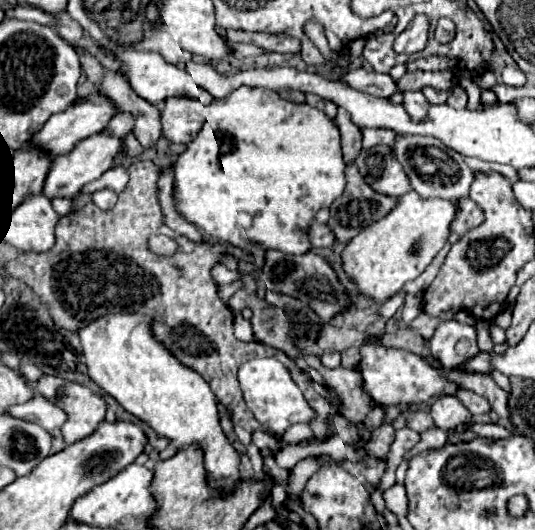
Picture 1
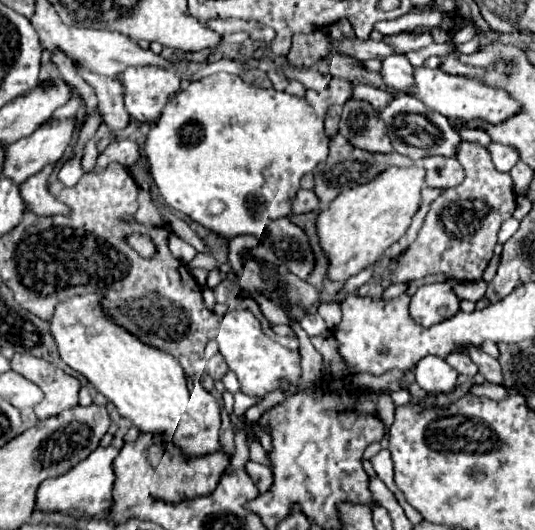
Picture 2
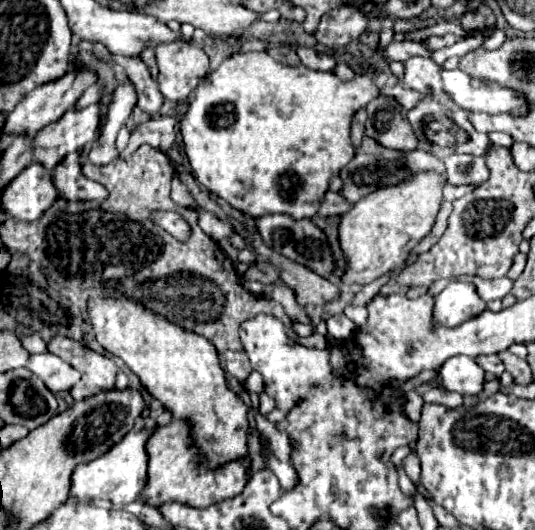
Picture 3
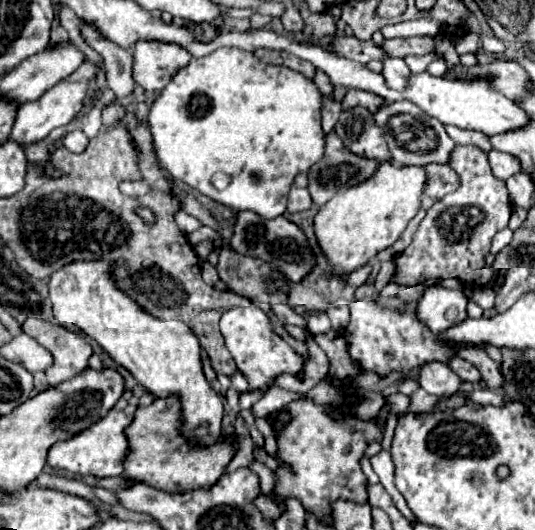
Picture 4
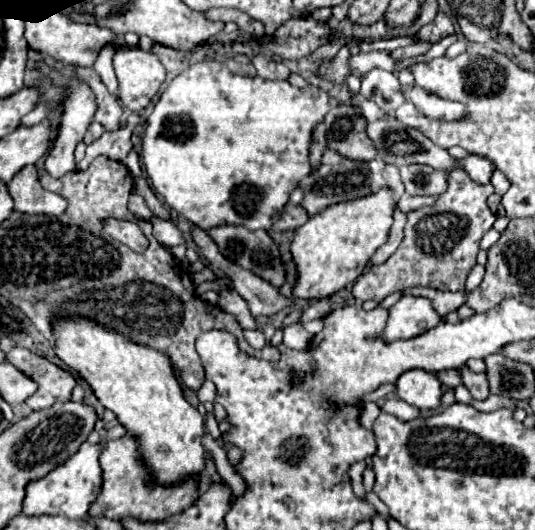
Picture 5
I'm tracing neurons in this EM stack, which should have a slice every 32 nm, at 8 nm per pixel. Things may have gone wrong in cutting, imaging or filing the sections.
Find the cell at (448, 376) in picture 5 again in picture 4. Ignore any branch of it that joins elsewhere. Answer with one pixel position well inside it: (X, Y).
(469, 372)

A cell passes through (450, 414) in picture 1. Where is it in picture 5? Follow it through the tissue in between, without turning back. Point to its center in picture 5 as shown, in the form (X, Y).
(416, 387)

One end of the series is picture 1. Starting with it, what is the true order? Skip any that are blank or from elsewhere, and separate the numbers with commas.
1, 4, 2, 3, 5

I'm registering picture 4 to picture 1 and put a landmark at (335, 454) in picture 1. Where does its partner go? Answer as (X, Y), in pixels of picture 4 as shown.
(316, 403)

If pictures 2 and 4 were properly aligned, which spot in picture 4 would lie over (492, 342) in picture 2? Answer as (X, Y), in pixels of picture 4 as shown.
(498, 350)

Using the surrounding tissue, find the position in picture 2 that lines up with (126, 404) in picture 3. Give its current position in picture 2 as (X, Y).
(90, 424)

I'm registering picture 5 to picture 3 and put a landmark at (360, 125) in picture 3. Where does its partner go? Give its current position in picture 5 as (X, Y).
(317, 137)

